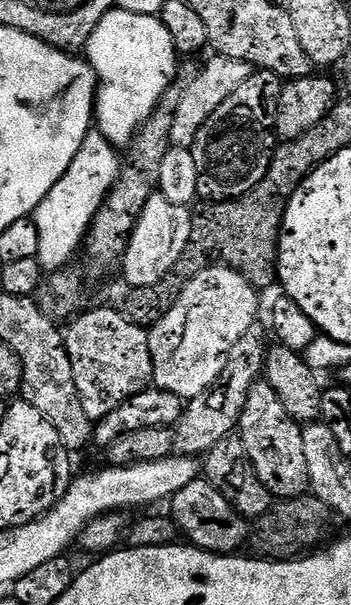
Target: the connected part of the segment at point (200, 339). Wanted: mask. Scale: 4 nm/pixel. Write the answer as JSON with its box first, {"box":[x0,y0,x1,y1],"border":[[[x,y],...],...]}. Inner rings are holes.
{"box":[148,267,261,402],"border":[[[234,267],[203,268],[189,280],[167,314],[157,324],[151,325],[148,345],[152,359],[152,384],[170,394],[178,394],[185,402],[202,394],[202,390],[209,388],[218,378],[218,374],[222,374],[230,358],[230,350],[234,350],[238,338],[242,338],[242,334],[246,334],[246,330],[250,330],[257,323],[260,296],[261,293]]]}

